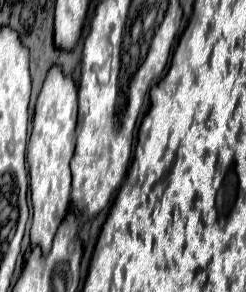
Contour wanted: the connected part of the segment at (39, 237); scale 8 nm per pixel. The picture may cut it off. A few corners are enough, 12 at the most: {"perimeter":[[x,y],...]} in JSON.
{"perimeter":[[54,66],[28,140],[32,248],[70,204],[78,86]]}

